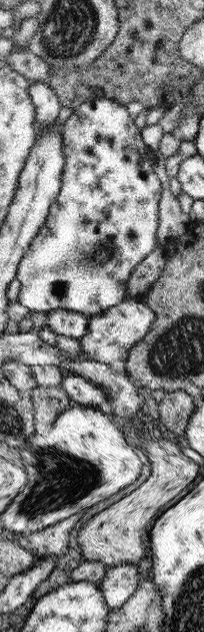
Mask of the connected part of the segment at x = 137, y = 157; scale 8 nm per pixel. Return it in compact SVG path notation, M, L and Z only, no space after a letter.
M114 98L90 100L74 110L63 125L66 168L60 196L51 209L47 224L20 265L22 283L19 302L38 313L72 310L90 318L123 305L130 296L131 278L136 267L159 246L164 181L156 173L156 161L148 155L142 129L126 104Z

